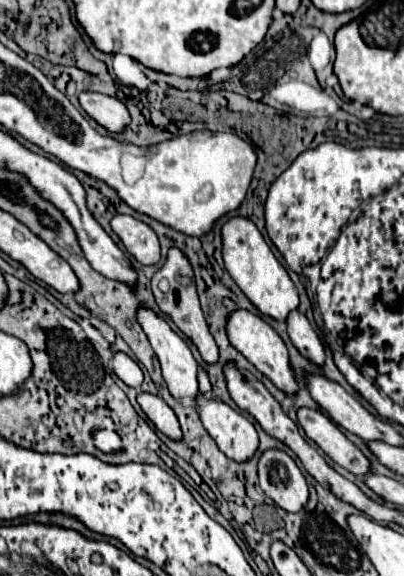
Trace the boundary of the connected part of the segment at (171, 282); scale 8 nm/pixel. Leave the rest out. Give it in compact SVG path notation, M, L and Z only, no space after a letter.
M170 247L168 257L166 257L166 263L154 273L154 277L152 277L152 293L154 293L154 299L156 299L158 307L162 309L162 313L166 313L174 321L174 325L188 339L192 339L192 343L198 347L202 359L206 363L218 363L218 345L216 345L214 337L208 331L208 325L204 321L200 303L198 303L192 265L190 265L188 257L178 247Z

